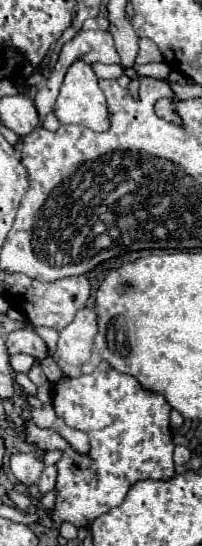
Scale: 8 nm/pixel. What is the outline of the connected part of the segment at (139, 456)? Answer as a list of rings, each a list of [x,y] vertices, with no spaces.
[[[102,361],[94,373],[80,377],[62,377],[54,383],[54,411],[72,429],[82,429],[90,437],[90,451],[80,455],[72,451],[70,443],[54,429],[40,429],[34,421],[26,421],[26,443],[34,443],[44,451],[62,451],[56,463],[56,505],[52,521],[72,523],[76,529],[90,529],[92,521],[124,501],[128,489],[144,479],[172,479],[176,477],[170,431],[172,407],[158,393],[144,391],[140,383]]]

